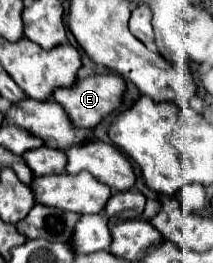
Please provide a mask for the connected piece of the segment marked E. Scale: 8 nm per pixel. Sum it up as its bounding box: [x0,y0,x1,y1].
[52,75,126,129]

